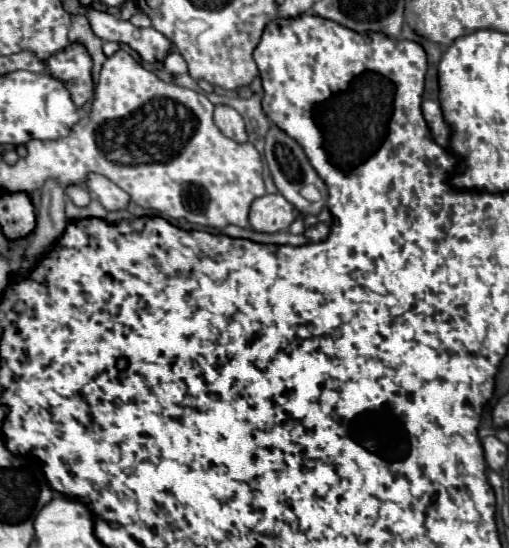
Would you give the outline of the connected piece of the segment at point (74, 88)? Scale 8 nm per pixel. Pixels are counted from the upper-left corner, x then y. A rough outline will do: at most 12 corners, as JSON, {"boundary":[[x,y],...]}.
{"boundary":[[69,44],[47,60],[77,106],[93,96],[91,58]]}

